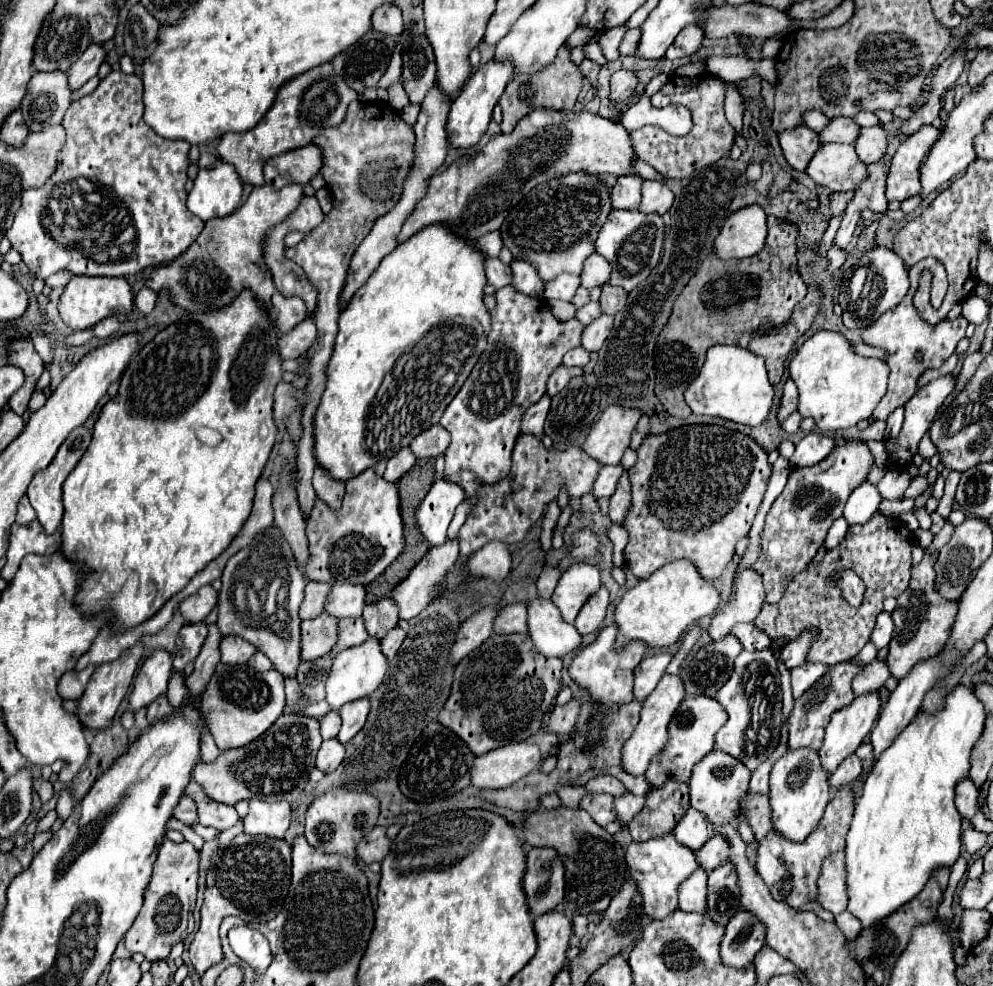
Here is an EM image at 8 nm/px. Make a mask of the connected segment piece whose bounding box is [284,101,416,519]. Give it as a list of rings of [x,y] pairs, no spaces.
[[[352,101],[348,105],[346,117],[340,125],[320,131],[314,139],[314,145],[322,149],[322,169],[320,175],[326,181],[326,187],[332,195],[332,211],[324,217],[322,225],[310,231],[304,241],[294,247],[288,247],[284,253],[296,265],[300,265],[318,291],[318,305],[314,311],[314,321],[318,327],[318,339],[308,349],[310,353],[310,385],[308,385],[308,411],[304,413],[304,443],[298,451],[298,475],[296,489],[298,501],[304,517],[310,517],[310,511],[316,503],[316,493],[312,489],[312,473],[316,469],[314,457],[314,437],[312,437],[312,417],[318,405],[318,399],[324,389],[324,369],[332,355],[334,339],[338,333],[338,295],[342,291],[344,279],[348,275],[350,259],[362,239],[368,235],[378,217],[386,215],[402,197],[404,179],[408,177],[414,165],[414,143],[416,135],[412,125],[408,125],[394,107],[380,101]]]

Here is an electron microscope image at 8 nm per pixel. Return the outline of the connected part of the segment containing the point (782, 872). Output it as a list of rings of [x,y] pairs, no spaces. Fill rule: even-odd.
[[[840,793],[828,803],[824,817],[820,819],[818,827],[808,835],[804,843],[788,843],[782,835],[776,835],[776,831],[770,831],[762,841],[758,841],[756,847],[756,873],[764,879],[770,893],[776,895],[778,901],[786,901],[790,907],[798,909],[806,905],[816,895],[816,875],[820,875],[822,861],[844,849],[846,845],[846,833],[850,829],[854,813],[854,803],[848,803],[848,799],[840,799]]]

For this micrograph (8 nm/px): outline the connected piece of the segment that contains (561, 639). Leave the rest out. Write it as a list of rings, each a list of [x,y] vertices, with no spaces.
[[[534,597],[528,603],[528,631],[536,649],[546,657],[564,657],[574,651],[582,637],[574,625],[560,619],[558,607],[550,599]]]

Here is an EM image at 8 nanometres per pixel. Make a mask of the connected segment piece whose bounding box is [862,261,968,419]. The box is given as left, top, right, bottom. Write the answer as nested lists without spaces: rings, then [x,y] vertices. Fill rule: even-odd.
[[[918,261],[916,265],[912,265],[908,269],[908,277],[910,277],[910,291],[904,297],[904,301],[894,307],[892,311],[886,311],[878,321],[874,321],[870,327],[866,327],[862,331],[862,341],[866,345],[872,347],[880,347],[888,353],[888,357],[884,359],[886,365],[890,367],[890,379],[888,379],[888,391],[882,397],[882,401],[878,403],[878,407],[874,409],[874,417],[876,419],[888,419],[888,415],[896,409],[902,407],[916,391],[916,379],[920,377],[920,373],[924,373],[926,369],[938,369],[956,349],[958,341],[964,337],[964,331],[968,327],[968,321],[964,321],[964,317],[958,317],[958,321],[940,321],[936,327],[928,327],[924,321],[918,319],[918,311],[912,307],[912,297],[914,291],[918,287],[918,277],[924,271],[924,267],[932,269],[934,273],[934,281],[932,281],[932,305],[938,309],[944,295],[946,295],[946,271],[944,265],[938,265],[938,261]]]

